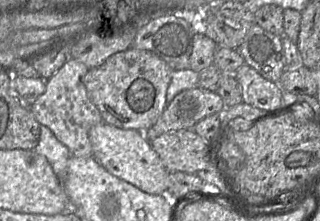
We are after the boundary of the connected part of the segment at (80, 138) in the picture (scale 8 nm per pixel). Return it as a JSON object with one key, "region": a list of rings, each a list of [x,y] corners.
{"region":[[[68,58],[64,65],[46,80],[45,91],[30,106],[36,120],[48,127],[55,137],[77,157],[93,157],[89,130],[102,122],[102,116],[89,99],[83,84],[83,76],[88,70],[89,68],[82,62]]]}

